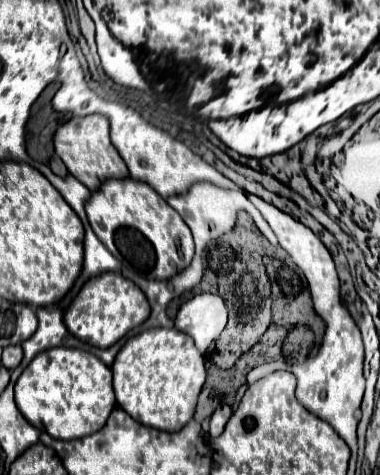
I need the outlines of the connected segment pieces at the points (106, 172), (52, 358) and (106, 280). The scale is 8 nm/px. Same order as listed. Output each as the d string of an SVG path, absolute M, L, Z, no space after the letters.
M103 115L73 117L71 121L63 123L55 133L55 153L65 163L69 173L91 191L97 191L105 179L129 177L127 165L121 161L121 155L109 139L109 121Z
M53 347L39 353L15 385L19 411L39 431L55 439L79 439L99 431L115 407L111 369L93 353L83 349Z
M101 273L83 285L65 313L65 325L77 339L93 347L107 349L125 337L133 327L141 325L149 313L149 301L133 281L125 279L121 273Z

